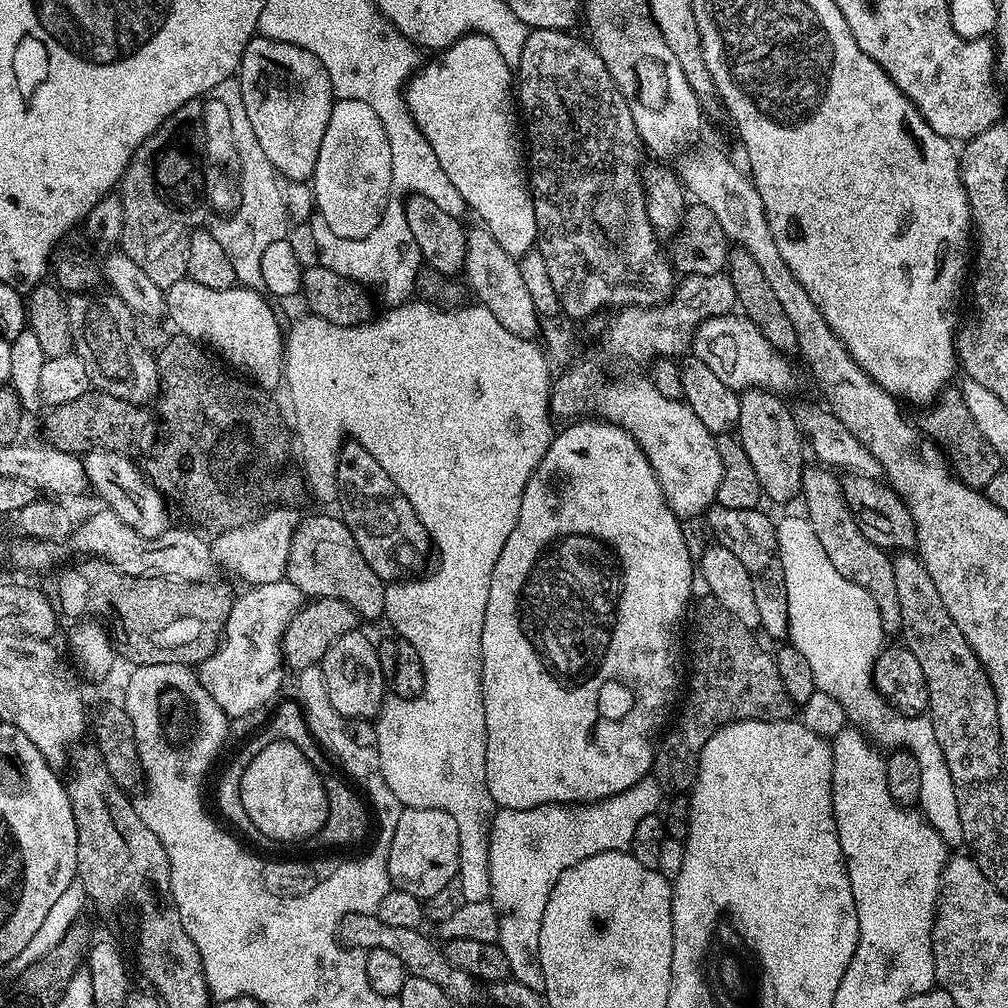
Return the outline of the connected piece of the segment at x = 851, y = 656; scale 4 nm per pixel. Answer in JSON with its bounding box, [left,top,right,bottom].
[776,514,964,847]

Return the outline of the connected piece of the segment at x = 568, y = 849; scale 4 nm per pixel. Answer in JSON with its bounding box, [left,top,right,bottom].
[488,776,662,993]

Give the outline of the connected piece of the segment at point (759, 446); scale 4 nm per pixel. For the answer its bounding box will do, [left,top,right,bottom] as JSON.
[738,387,806,504]

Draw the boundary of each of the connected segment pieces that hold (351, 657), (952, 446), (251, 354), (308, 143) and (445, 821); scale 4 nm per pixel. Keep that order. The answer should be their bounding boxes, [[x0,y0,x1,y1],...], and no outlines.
[[319,630,386,718],[932,387,1002,490],[166,278,286,390],[238,34,334,182],[388,808,460,902]]

